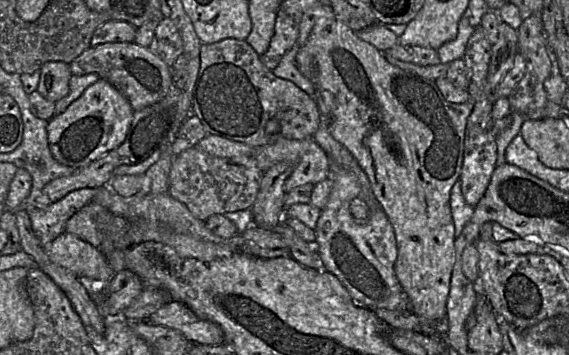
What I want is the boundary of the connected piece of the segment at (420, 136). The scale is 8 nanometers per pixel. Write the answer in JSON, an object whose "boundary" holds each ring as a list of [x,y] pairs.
{"boundary":[[[318,19],[307,42],[298,48],[295,60],[299,71],[313,81],[330,112],[330,134],[353,155],[365,172],[374,196],[394,228],[398,249],[395,274],[408,295],[410,311],[421,321],[421,333],[439,336],[436,324],[447,316],[451,276],[456,262],[457,236],[450,193],[460,178],[465,130],[474,100],[458,104],[447,101],[435,80],[391,65],[383,52],[362,41],[356,32],[337,19]]]}

